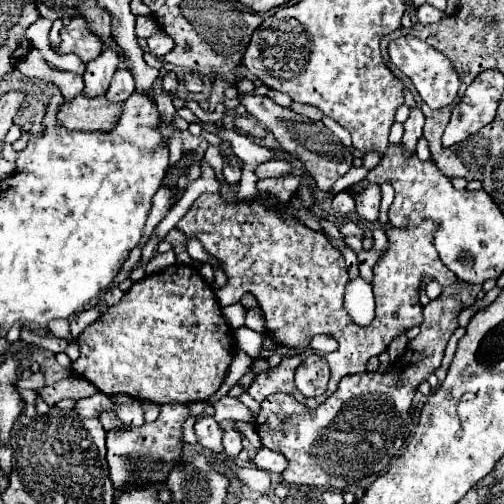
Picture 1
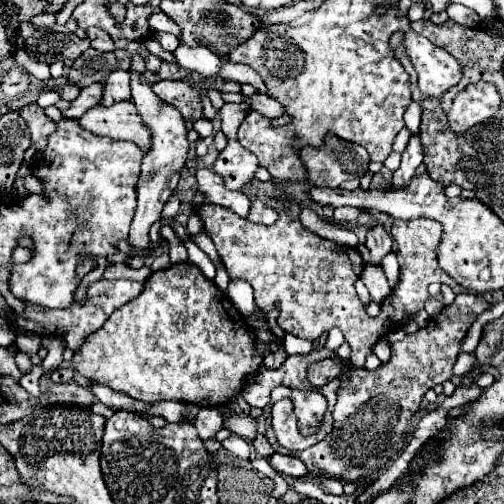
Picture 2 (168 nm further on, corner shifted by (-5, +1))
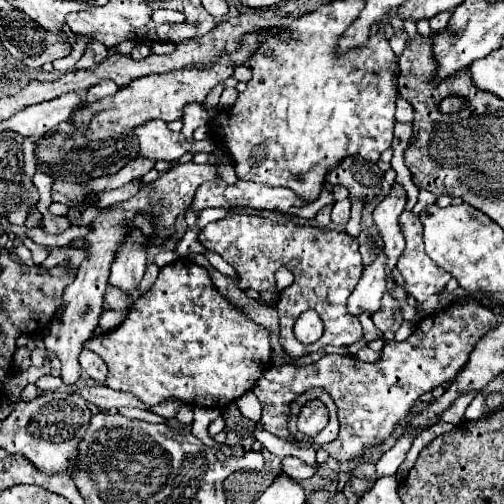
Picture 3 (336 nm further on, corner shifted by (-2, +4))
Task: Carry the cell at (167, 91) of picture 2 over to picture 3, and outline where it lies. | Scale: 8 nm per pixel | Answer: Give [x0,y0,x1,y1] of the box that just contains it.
[36,30,276,184]

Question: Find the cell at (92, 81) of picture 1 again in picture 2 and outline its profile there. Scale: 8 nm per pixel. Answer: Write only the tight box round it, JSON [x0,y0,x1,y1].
[63,83,103,119]

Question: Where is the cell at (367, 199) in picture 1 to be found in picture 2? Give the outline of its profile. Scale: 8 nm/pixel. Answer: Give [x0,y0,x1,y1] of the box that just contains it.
[365,223,393,265]

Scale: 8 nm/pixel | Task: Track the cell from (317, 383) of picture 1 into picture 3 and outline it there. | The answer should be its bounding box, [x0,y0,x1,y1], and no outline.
[252,298,498,462]

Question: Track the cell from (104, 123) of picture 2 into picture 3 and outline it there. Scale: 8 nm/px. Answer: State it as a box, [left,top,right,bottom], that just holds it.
[134,120,216,162]

